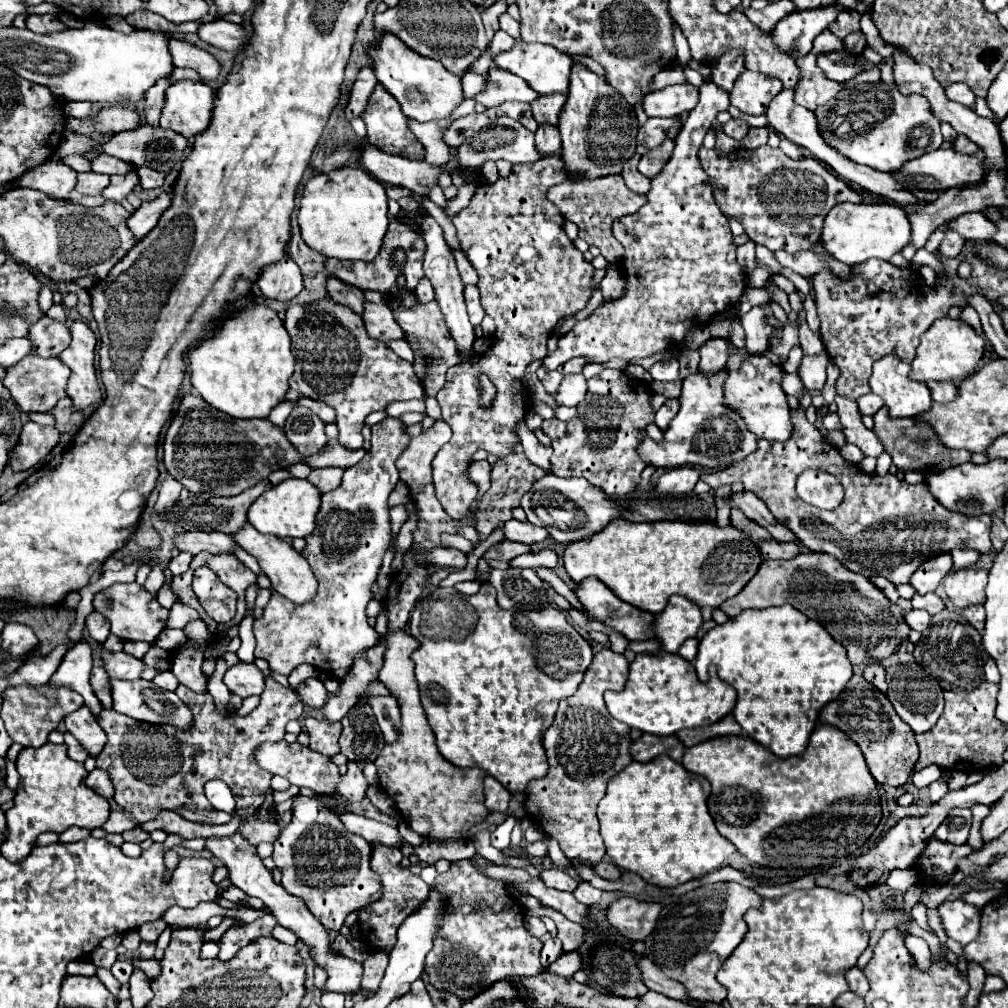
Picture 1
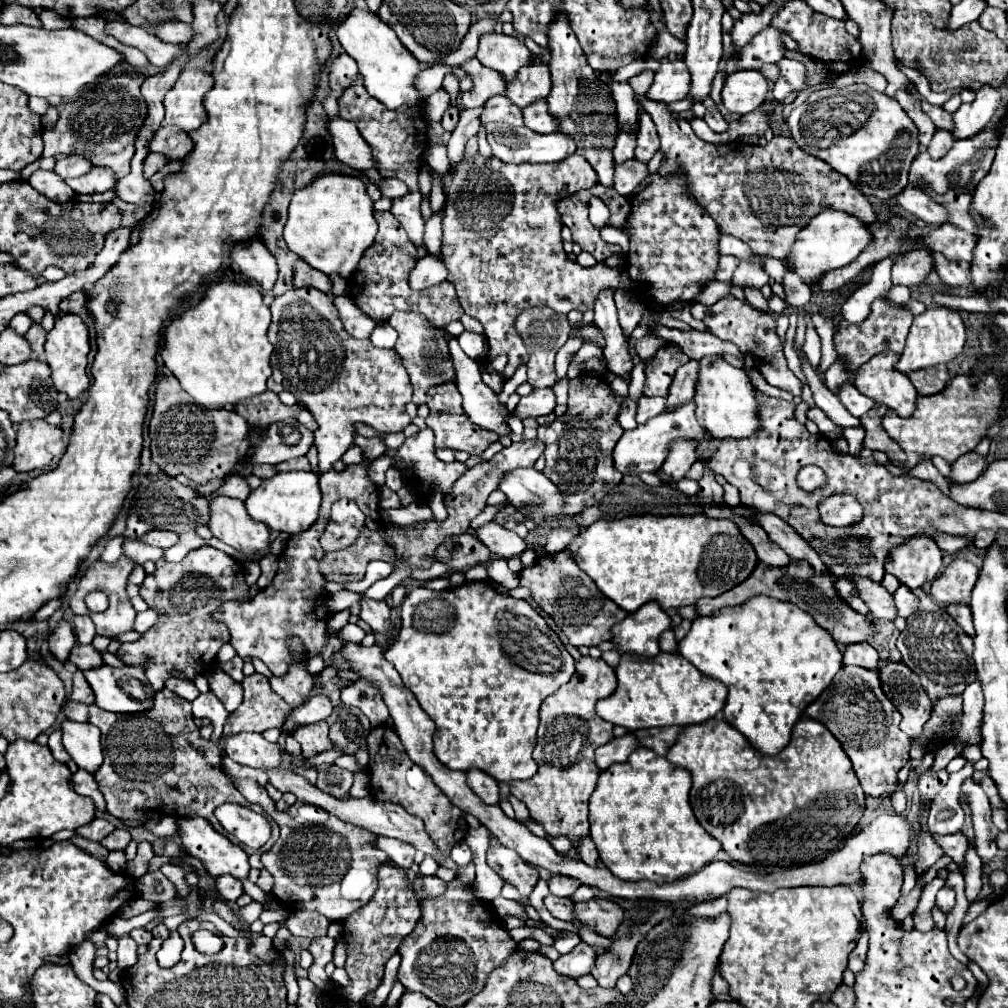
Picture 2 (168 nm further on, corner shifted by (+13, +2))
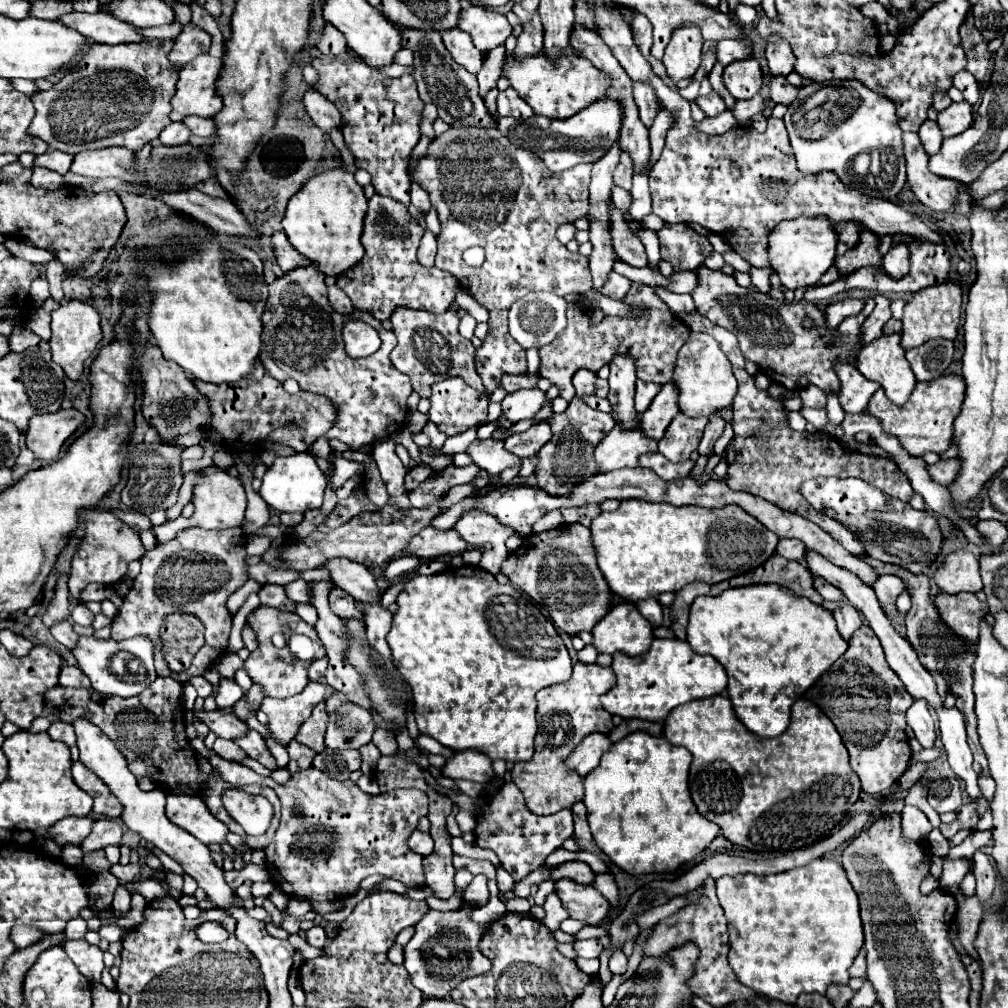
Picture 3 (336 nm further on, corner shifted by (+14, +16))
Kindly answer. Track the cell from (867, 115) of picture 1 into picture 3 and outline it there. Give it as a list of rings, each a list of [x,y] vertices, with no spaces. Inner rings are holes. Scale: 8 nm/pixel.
[[[834,80],[814,86],[814,94],[800,96],[792,102],[786,116],[786,130],[790,134],[790,144],[796,154],[798,168],[802,172],[816,174],[820,170],[832,170],[840,176],[842,182],[854,184],[854,182],[866,182],[872,186],[872,190],[880,198],[894,198],[906,184],[906,160],[904,160],[904,140],[902,140],[902,128],[896,120],[896,104],[888,100],[886,96],[880,96],[878,92],[872,92],[868,86],[860,84],[858,80]],[[858,154],[872,154],[872,172],[860,174],[856,170],[856,156]]]

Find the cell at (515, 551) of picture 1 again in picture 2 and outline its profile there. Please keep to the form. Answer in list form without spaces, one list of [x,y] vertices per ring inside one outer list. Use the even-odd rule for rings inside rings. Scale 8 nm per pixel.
[[[457,534],[445,538],[445,542],[435,550],[433,558],[449,566],[451,572],[463,572],[475,564],[489,562],[491,554],[473,538],[473,534]]]

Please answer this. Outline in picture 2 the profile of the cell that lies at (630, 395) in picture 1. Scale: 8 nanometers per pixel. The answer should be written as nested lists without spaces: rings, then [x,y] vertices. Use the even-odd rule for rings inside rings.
[[[579,374],[577,378],[573,378],[569,382],[569,408],[567,412],[561,416],[561,420],[555,420],[549,426],[539,426],[539,438],[545,442],[545,470],[543,474],[559,488],[559,492],[565,498],[563,516],[575,516],[579,514],[583,508],[591,506],[597,498],[605,496],[611,488],[615,488],[621,482],[621,474],[617,470],[613,470],[613,446],[617,444],[617,440],[623,434],[623,428],[617,424],[617,412],[619,406],[617,402],[613,402],[613,394],[609,394],[609,384],[605,382],[603,376],[593,376],[593,374]]]

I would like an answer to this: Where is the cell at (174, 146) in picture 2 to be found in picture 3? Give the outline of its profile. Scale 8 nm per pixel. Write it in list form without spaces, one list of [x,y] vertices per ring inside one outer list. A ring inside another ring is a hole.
[[[186,116],[182,122],[184,122],[184,124],[188,126],[188,130],[190,130],[192,134],[196,134],[196,136],[212,136],[212,134],[214,134],[214,122],[212,122],[212,118]]]

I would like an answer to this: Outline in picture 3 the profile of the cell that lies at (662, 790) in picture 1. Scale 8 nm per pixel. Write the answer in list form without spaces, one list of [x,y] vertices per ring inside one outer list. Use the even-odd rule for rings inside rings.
[[[632,732],[624,740],[612,744],[612,748],[608,752],[604,752],[602,762],[586,776],[584,804],[586,804],[586,810],[588,810],[588,824],[590,824],[594,842],[624,872],[630,872],[630,874],[654,874],[654,872],[656,874],[670,874],[670,872],[676,872],[682,864],[686,864],[686,862],[694,860],[698,854],[702,854],[710,846],[710,842],[718,836],[720,828],[714,822],[710,822],[704,816],[700,816],[696,806],[694,806],[694,802],[692,802],[692,798],[690,798],[690,790],[688,790],[688,768],[690,768],[690,762],[692,762],[690,752],[686,748],[668,744],[668,740],[664,736],[650,736],[646,732]]]

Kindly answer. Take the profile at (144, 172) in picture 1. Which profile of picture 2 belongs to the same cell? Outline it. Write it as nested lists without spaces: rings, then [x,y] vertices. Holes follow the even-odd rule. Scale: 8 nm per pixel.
[[[149,154],[149,160],[145,160],[145,178],[151,178],[155,172],[159,172],[167,164],[169,160],[165,154]]]

